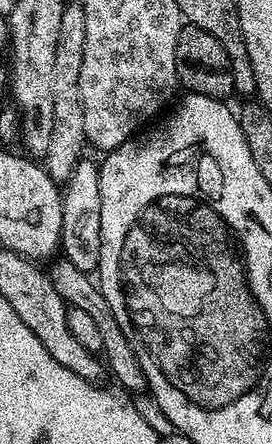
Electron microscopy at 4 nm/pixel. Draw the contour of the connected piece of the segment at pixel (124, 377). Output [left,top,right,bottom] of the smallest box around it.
[47,259,149,395]

